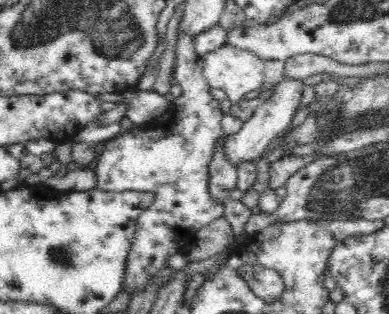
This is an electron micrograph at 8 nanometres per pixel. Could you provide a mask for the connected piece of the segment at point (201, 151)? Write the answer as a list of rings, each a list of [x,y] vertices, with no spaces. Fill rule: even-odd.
[[[179,34],[175,46],[175,70],[172,79],[182,87],[182,93],[168,110],[166,121],[162,121],[162,127],[156,129],[131,128],[124,135],[119,134],[106,143],[96,163],[96,187],[100,190],[111,192],[148,192],[153,193],[153,202],[146,211],[137,219],[136,233],[128,252],[125,265],[124,282],[121,289],[124,293],[136,293],[136,289],[144,289],[155,274],[166,266],[166,259],[172,253],[179,253],[186,249],[186,241],[176,241],[176,233],[196,231],[208,225],[211,221],[224,215],[224,204],[218,203],[208,193],[209,165],[214,155],[214,149],[218,141],[225,136],[222,128],[222,118],[225,113],[220,110],[220,101],[212,96],[210,86],[204,78],[201,67],[201,58],[197,55],[194,46],[194,36]]]

